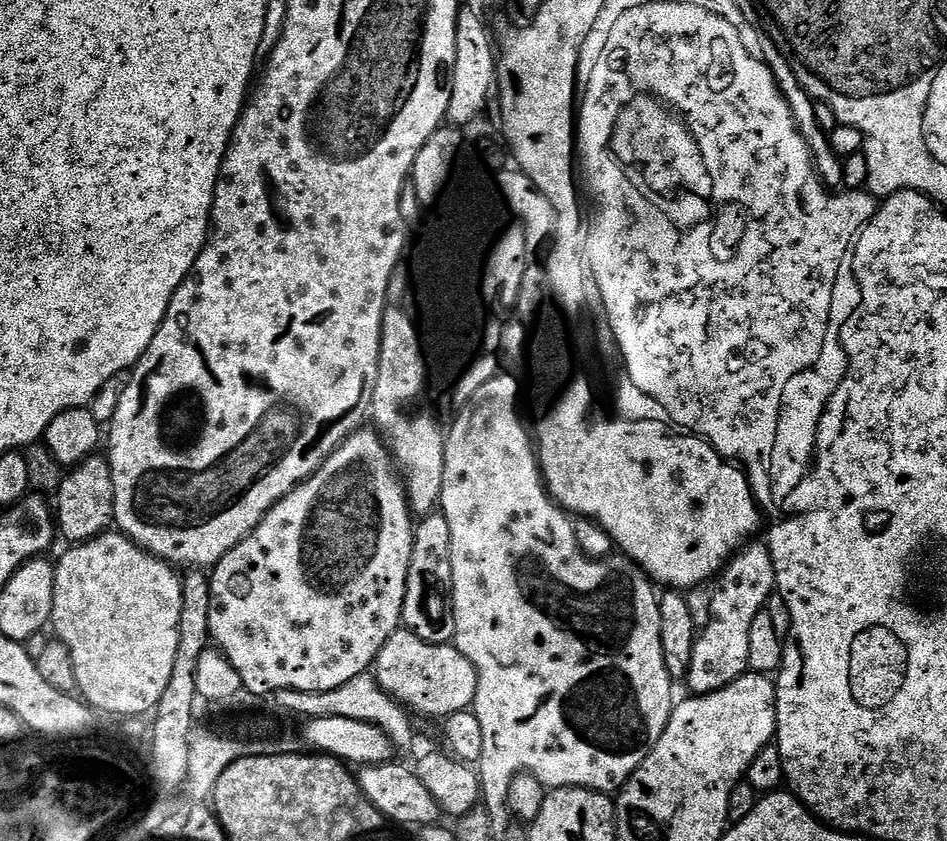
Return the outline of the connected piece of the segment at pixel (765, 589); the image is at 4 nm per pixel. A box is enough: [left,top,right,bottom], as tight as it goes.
[686,542,777,696]

